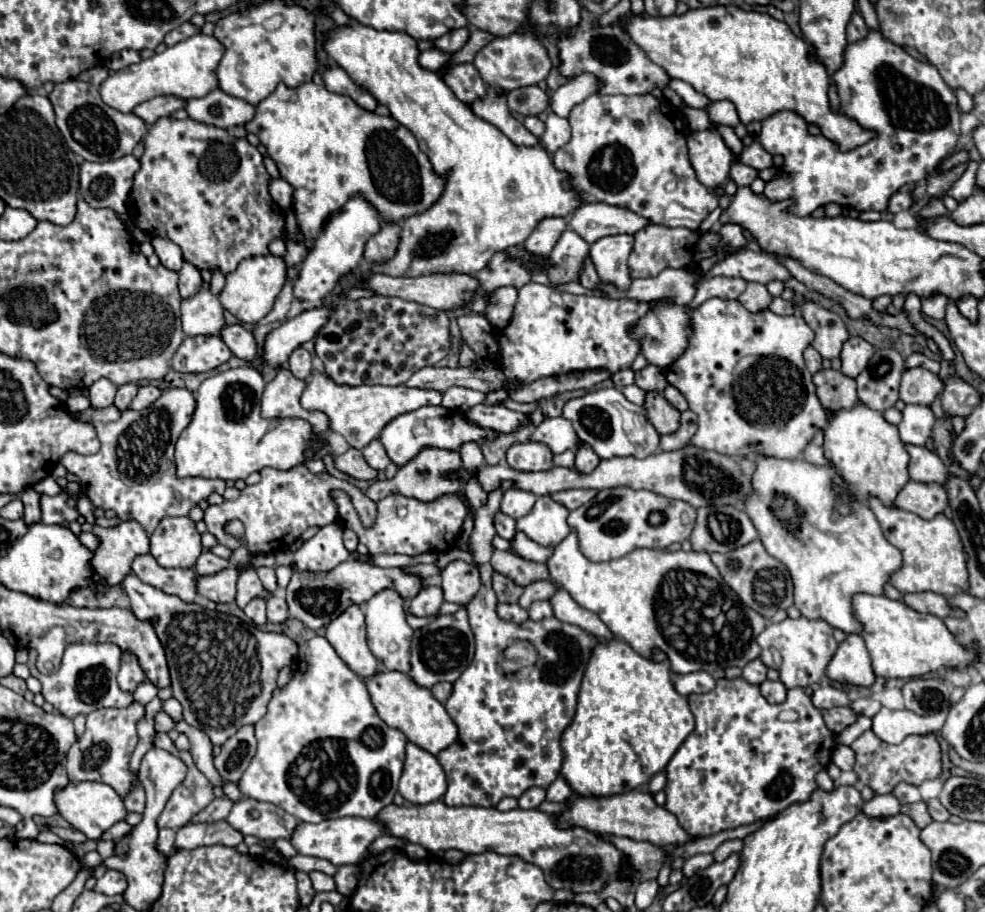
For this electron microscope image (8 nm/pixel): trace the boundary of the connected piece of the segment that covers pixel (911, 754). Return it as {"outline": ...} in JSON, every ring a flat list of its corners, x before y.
{"outline":[[867,730,851,744,851,750,855,752,855,768,853,768,855,774,875,794,889,794,899,782,919,786,921,782,933,780,941,774,941,748,933,734,931,736,907,736,901,744,891,746,891,744,881,742,871,730]]}

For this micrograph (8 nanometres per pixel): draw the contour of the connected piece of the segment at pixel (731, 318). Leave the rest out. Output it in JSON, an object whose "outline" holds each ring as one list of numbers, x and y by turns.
{"outline":[[711,298,691,312,689,346,671,364,665,374,689,402,689,408,699,416,699,428,691,444,703,450,713,450,727,456,775,456,797,458,817,430,827,426,827,410,821,406,811,372,805,368,803,350,811,344,813,332,799,316,779,316,771,310,747,312,737,300]]}

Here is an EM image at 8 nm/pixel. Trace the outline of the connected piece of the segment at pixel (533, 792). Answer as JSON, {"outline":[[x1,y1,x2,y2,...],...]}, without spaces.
{"outline":[[533,786,519,798,519,808,539,808,543,800,545,800,545,790]]}

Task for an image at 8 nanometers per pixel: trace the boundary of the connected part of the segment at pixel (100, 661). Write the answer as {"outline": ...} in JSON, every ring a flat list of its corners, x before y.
{"outline":[[79,642,71,644,61,660,61,668,53,674,39,674,35,668,35,660,29,660,27,666,31,674,43,684,43,698,55,706,63,716,73,718,75,714,83,712,89,714,97,708,125,708,133,704,133,694,123,692,117,686,117,672,119,672,119,662,121,662,121,650,115,644,89,644,89,642]]}

